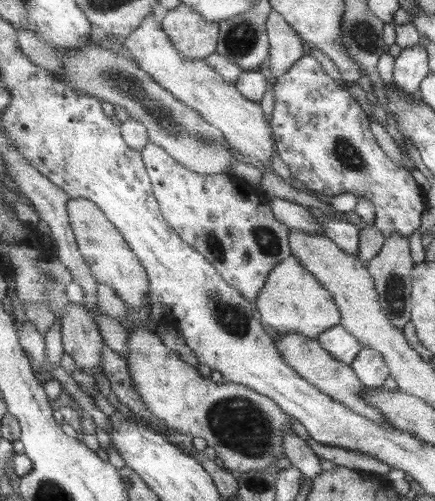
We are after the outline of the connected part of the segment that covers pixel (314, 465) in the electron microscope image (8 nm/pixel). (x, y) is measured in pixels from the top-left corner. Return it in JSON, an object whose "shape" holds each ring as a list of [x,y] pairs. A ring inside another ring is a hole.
{"shape":[[[288,431],[284,438],[284,447],[286,450],[285,457],[290,460],[291,465],[302,471],[308,479],[320,477],[320,474],[324,473],[320,458],[300,436]]]}

